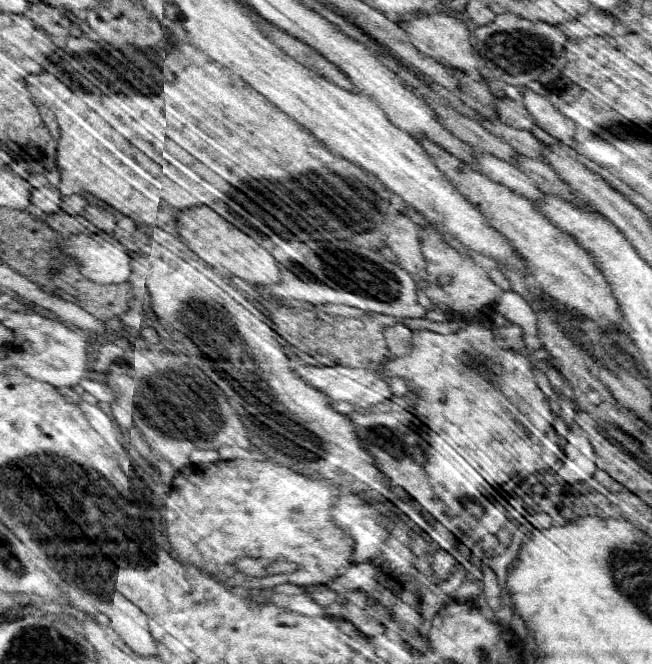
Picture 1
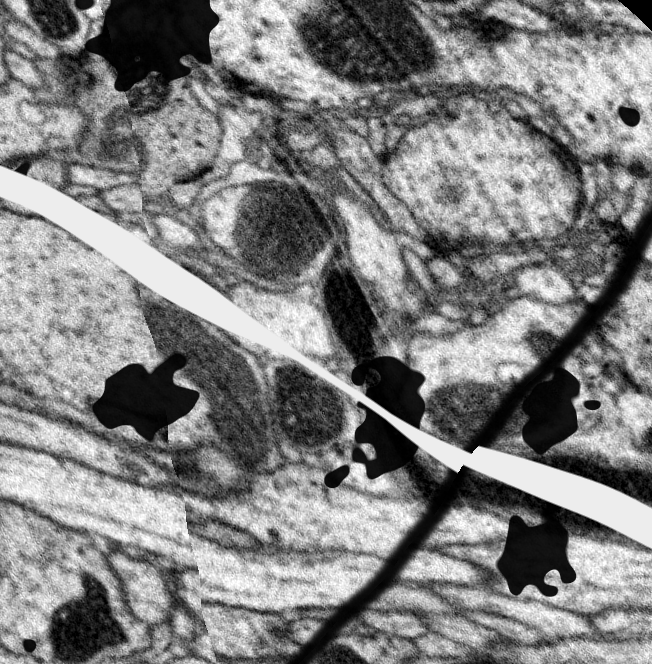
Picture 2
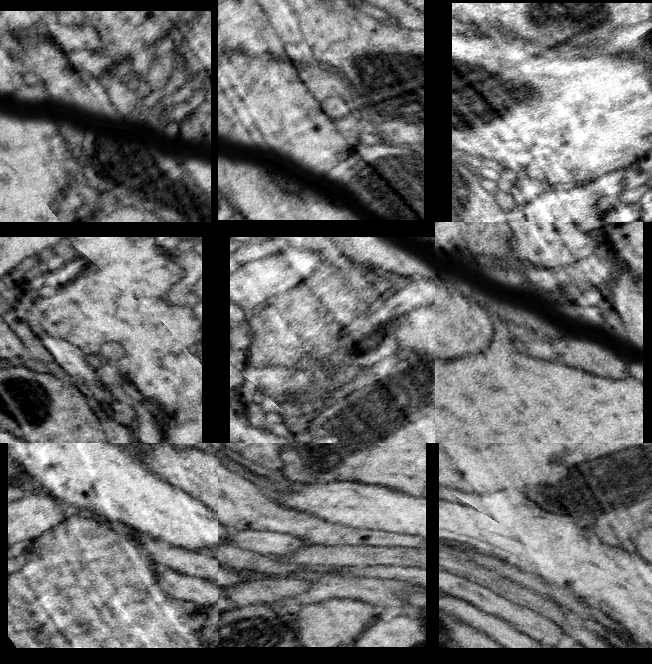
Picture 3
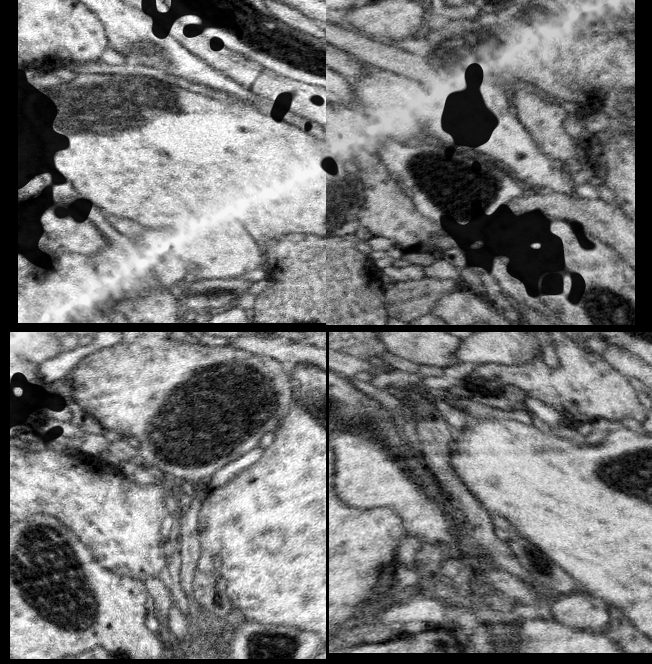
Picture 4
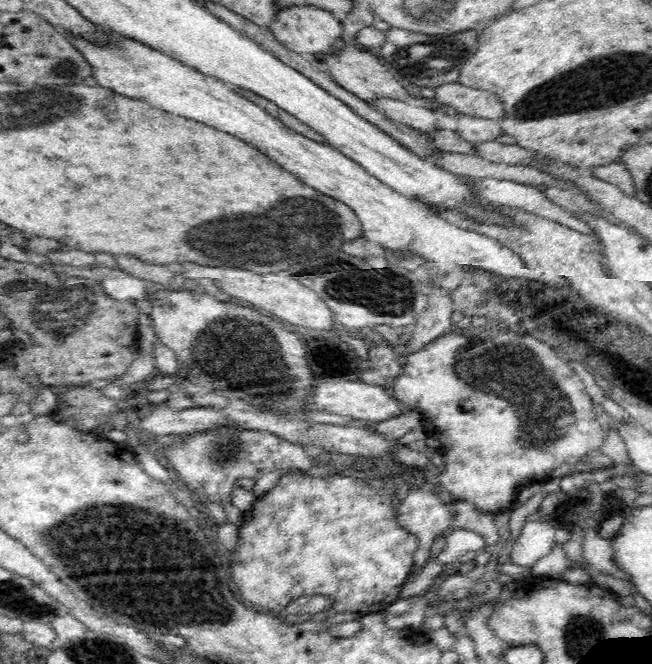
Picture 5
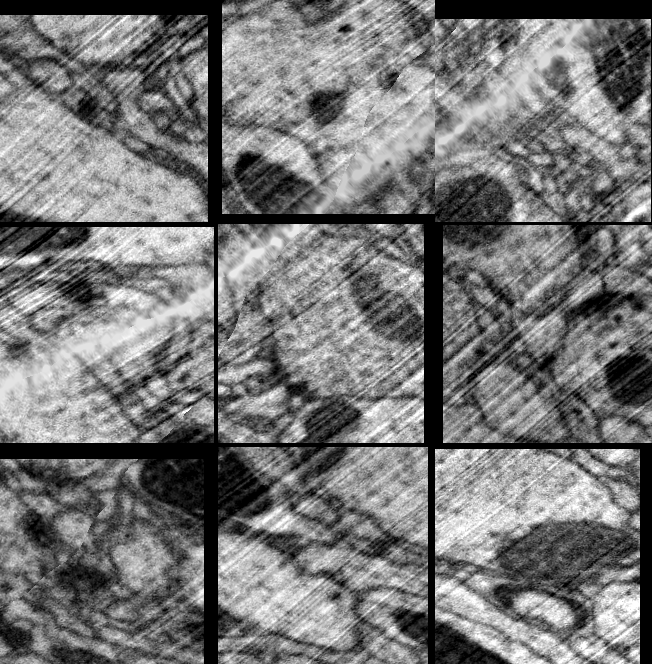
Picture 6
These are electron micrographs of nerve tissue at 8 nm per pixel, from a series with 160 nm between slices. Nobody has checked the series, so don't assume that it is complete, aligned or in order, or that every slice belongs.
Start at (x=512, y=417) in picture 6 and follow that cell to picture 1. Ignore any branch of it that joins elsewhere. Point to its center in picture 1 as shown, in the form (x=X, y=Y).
(x=216, y=242)

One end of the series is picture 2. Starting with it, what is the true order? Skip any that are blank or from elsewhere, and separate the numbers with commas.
2, 5, 1, 3, 4, 6

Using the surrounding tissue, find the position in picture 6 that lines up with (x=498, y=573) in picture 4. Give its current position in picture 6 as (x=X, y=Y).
(x=128, y=102)

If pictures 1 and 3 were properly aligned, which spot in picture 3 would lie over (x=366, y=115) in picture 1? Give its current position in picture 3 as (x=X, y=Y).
(x=368, y=516)

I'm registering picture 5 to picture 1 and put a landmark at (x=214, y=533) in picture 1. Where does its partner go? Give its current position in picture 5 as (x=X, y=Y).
(x=281, y=575)

